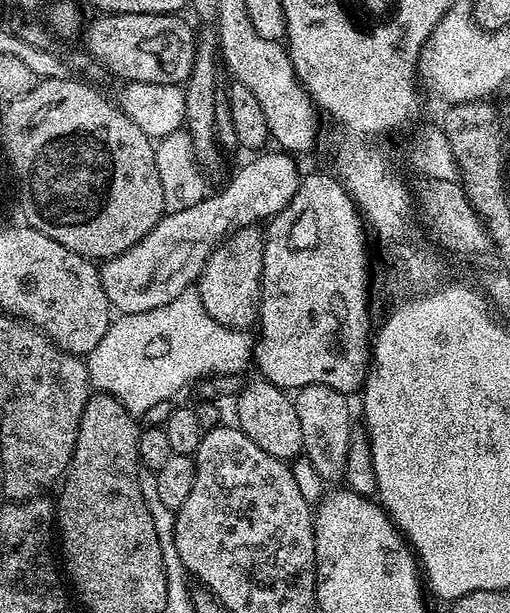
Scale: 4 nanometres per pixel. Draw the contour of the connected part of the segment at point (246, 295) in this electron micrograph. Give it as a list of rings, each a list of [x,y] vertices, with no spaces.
[[[263,228],[237,229],[209,255],[198,280],[198,296],[209,315],[228,329],[251,330],[260,320],[260,280],[264,262]]]

